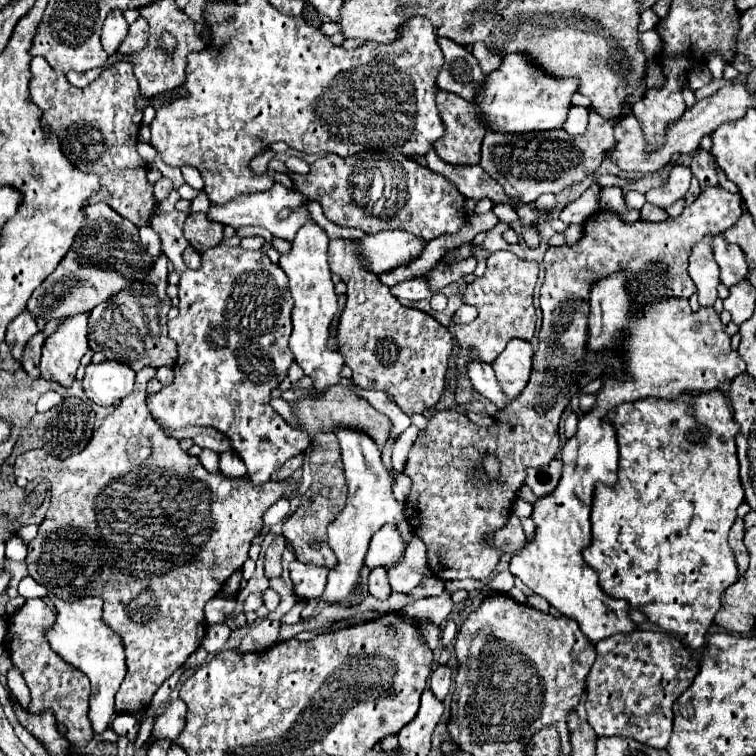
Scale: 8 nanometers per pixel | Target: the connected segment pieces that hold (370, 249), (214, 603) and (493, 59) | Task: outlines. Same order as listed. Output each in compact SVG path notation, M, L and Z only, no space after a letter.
M389 230L359 240L359 250L369 258L369 268L381 274L419 258L425 240L405 230Z
M215 596L205 604L205 616L209 624L219 624L233 612L235 612L235 600L225 600L221 596Z
M473 44L473 56L477 58L477 62L479 62L479 66L481 66L481 70L485 74L491 74L501 64L501 56L499 54L491 54L485 48L485 44Z

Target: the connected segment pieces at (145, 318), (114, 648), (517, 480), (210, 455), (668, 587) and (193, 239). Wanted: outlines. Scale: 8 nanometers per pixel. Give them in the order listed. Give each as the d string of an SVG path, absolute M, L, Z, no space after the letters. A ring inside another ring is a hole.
M161 254L141 286L129 284L125 290L97 304L89 316L89 346L107 358L123 362L139 372L145 366L173 366L177 360L177 342L167 334L167 312L171 298L167 296L167 256Z
M85 596L73 602L65 602L55 598L57 620L53 626L45 630L45 638L49 646L71 666L81 670L91 682L91 708L89 718L95 734L103 734L109 728L109 722L115 714L113 700L125 676L125 654L121 646L121 638L101 622L101 606L103 600L97 596Z
M709 188L709 190L703 190L703 192L699 194L699 198L697 198L691 206L687 206L687 208L683 210L681 216L677 216L677 218L667 218L667 220L663 220L663 222L645 222L645 220L639 220L639 222L635 222L635 224L625 224L625 222L621 222L621 218L619 218L617 214L613 214L613 212L595 212L593 216L589 216L589 218L583 222L583 236L581 236L573 246L551 246L551 248L545 252L543 262L545 262L547 276L545 276L545 282L543 282L543 286L541 286L543 326L541 326L541 332L539 332L539 348L537 348L537 352L535 352L535 356L533 356L531 378L529 378L527 386L523 388L523 392L521 392L517 398L509 400L509 404L499 410L499 418L495 418L491 426L479 426L479 424L471 422L465 414L461 414L461 412L457 412L457 410L435 410L435 412L431 412L431 414L427 416L427 428L425 428L423 432L419 432L417 440L413 442L413 446L411 446L411 450L409 450L405 474L413 480L413 488L411 488L411 496L407 498L407 504L405 504L405 516L407 516L409 524L415 528L415 534L419 534L419 536L423 538L423 542L427 544L429 566L431 566L431 570L433 570L433 574L435 574L437 578L441 578L441 580L475 578L475 580L483 580L483 582L491 578L491 574L493 574L493 570L495 570L495 566L497 566L497 562L499 562L499 558L501 558L501 552L495 550L495 548L485 546L485 544L481 542L481 538L483 538L485 534L495 532L495 530L499 530L501 526L505 526L505 522L507 522L507 518L509 518L509 514L511 514L513 500L517 498L517 490L519 490L521 484L523 484L525 470L527 470L529 466L547 464L549 460L555 458L555 454L557 454L557 450L559 450L559 418L561 418L565 406L569 404L569 400L571 400L575 394L579 394L585 384L589 384L591 380L597 380L597 378L603 374L603 368L605 368L605 366L615 366L615 368L619 368L619 360L617 360L615 356L587 356L587 354L585 354L585 344L587 344L587 308L589 308L589 304L585 304L585 302L589 300L589 286L591 286L597 278L603 278L603 276L607 276L607 274L611 274L611 272L627 270L629 288L631 288L635 300L647 302L647 300L657 300L659 296L689 298L689 296L695 292L695 284L693 284L693 280L691 280L689 274L687 274L687 258L689 258L689 252L691 252L693 244L701 242L701 238L705 238L705 236L709 236L709 234L721 234L721 232L725 232L727 228L731 228L731 226L739 220L741 214L743 214L743 200L741 200L739 194L731 194L731 192L723 190L723 188ZM483 452L491 452L491 454L497 454L497 456L499 456L499 460L501 460L501 476L499 476L499 480L491 480L489 486L475 486L475 484L471 482L471 478L473 478L473 466L481 462L481 454L483 454ZM497 482L503 482L505 486L499 488Z
M203 450L203 452L199 454L199 460L201 460L201 464L207 468L207 472L211 472L211 474L221 474L221 470L219 470L219 454L215 454L213 450Z
M707 392L703 396L697 396L691 400L695 404L695 416L691 416L691 412L687 412L687 404L679 404L679 400L663 400L663 398L641 398L635 402L623 402L619 406L615 406L609 414L607 420L611 420L611 424L615 424L615 432L617 432L617 444L619 444L619 482L613 488L607 486L597 486L595 496L593 496L593 510L591 510L591 524L593 524L593 540L591 544L583 550L583 558L585 562L597 572L599 576L599 586L605 594L613 596L613 598L621 598L627 600L627 604L631 608L637 608L643 612L643 616L659 626L665 632L677 634L691 650L701 650L705 644L705 634L709 630L709 626L715 620L715 614L721 610L723 606L723 594L729 586L733 586L739 578L737 574L737 564L733 560L733 552L727 544L727 536L731 526L735 524L737 518L737 508L743 504L745 500L745 492L741 486L741 478L739 478L739 464L737 464L737 452L735 452L735 436L739 432L739 424L735 424L729 408L727 408L727 400L721 392Z
M193 212L185 220L185 236L191 246L203 252L223 240L223 224L209 220L203 212Z

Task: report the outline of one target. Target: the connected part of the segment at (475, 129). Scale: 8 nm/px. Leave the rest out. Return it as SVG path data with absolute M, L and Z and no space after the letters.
M437 90L435 100L437 100L439 116L445 124L443 138L439 138L439 142L433 144L435 152L439 154L439 158L443 162L449 162L449 164L477 164L479 152L481 152L481 140L483 140L485 132L483 132L483 128L479 128L479 124L475 124L475 108L471 108L471 102L459 98L455 94L449 94L445 90Z

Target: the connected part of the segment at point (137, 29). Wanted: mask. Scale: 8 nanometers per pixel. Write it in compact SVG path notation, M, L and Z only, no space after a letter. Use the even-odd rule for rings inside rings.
M139 16L131 26L129 26L129 34L127 38L123 40L123 44L119 46L119 52L121 54L133 54L133 52L139 52L147 46L147 40L149 40L149 24L143 16Z

